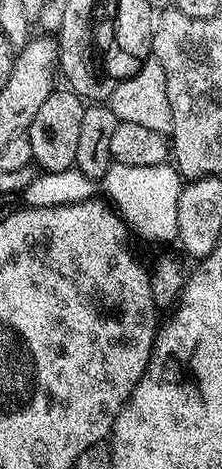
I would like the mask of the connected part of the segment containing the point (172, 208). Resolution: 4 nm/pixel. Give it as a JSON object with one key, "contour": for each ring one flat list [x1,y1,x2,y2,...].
{"contour":[[169,162,160,165,124,165,114,163,100,181,106,190,105,198,125,217,135,232,140,231,150,239,166,243,177,240,180,229,180,199,184,176,177,166]]}

